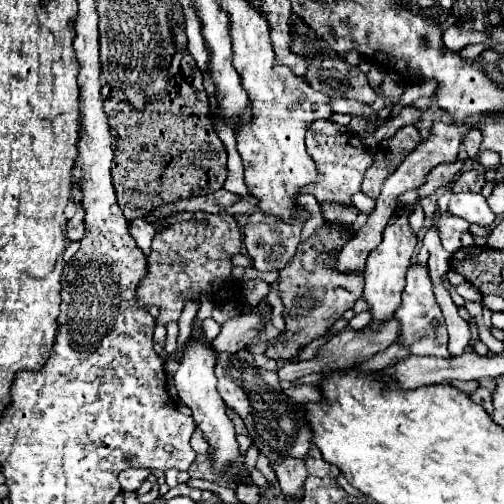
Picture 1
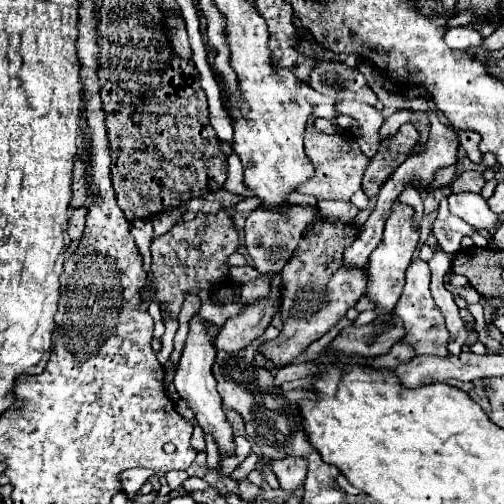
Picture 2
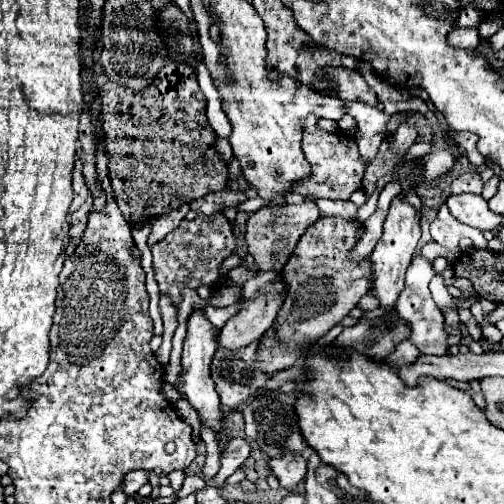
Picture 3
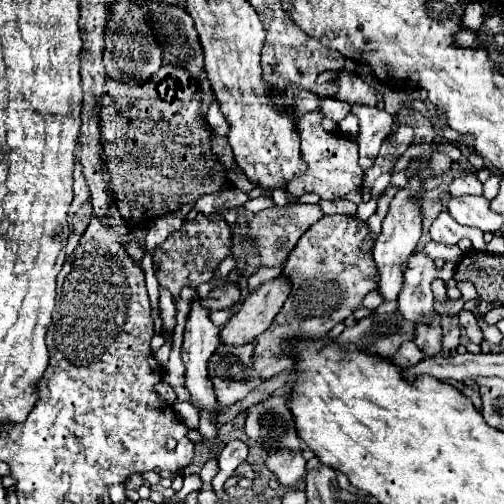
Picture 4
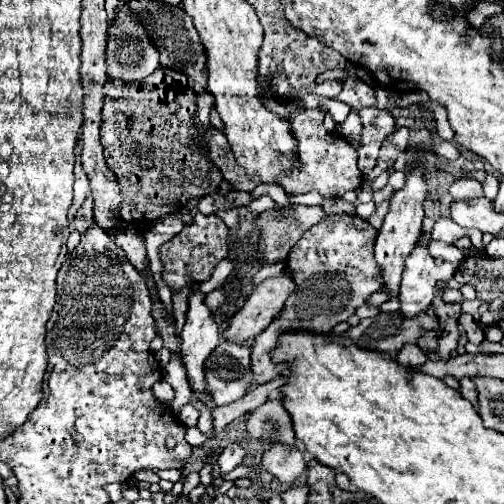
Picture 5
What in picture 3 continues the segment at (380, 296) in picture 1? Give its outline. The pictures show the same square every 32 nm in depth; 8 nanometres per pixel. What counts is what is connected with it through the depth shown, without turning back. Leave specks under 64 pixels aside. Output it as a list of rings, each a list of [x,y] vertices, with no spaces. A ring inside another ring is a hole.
[[[402,190],[390,204],[390,212],[384,220],[384,232],[380,238],[380,244],[376,244],[370,260],[374,264],[374,286],[372,292],[378,296],[382,306],[392,306],[398,300],[398,294],[404,288],[404,272],[416,252],[416,244],[420,240],[420,216],[418,210],[404,202],[406,192]]]

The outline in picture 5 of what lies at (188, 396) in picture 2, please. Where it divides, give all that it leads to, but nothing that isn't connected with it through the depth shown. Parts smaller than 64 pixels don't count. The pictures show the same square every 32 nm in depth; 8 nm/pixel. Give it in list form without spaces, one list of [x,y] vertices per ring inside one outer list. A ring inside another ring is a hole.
[[[200,284],[190,286],[192,294],[188,296],[188,312],[186,312],[186,324],[182,328],[182,356],[184,366],[190,378],[192,392],[202,400],[210,402],[204,382],[204,360],[210,356],[212,348],[220,344],[218,330],[210,308],[204,304],[206,294],[200,292]]]

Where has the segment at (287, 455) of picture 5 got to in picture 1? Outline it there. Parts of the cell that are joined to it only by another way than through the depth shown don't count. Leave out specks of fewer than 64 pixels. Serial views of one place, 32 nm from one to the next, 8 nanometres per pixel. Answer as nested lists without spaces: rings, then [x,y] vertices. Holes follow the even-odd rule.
[[[288,458],[284,462],[278,462],[272,466],[278,478],[278,484],[284,494],[296,496],[306,480],[306,464],[298,458]]]

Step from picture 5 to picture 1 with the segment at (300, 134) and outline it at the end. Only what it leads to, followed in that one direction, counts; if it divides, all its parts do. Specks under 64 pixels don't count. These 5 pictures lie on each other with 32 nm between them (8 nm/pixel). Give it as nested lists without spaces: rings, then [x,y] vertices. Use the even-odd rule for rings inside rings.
[[[312,128],[306,132],[306,150],[316,162],[318,178],[304,188],[304,194],[312,194],[320,204],[322,202],[344,202],[350,204],[352,194],[360,190],[362,176],[372,164],[372,156],[362,148],[360,136],[354,132],[342,132],[338,136],[322,136]]]

